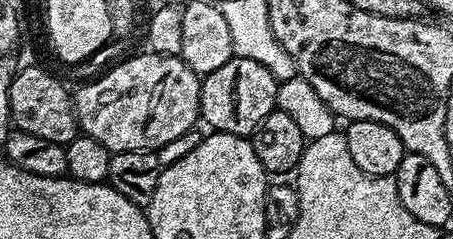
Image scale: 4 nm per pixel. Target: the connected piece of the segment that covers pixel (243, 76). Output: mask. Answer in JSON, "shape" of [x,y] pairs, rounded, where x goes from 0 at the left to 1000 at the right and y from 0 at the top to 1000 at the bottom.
{"shape":[[[514,230],[503,259],[494,259],[494,276],[486,276],[486,293],[468,293],[468,310],[444,322],[444,339],[442,502],[448,523],[457,519],[457,540],[552,577],[574,510],[583,510],[583,494],[592,494],[592,477],[607,469],[614,448],[611,377],[618,343],[600,310],[592,310],[592,293],[574,276],[574,259],[556,259],[556,243]]]}

